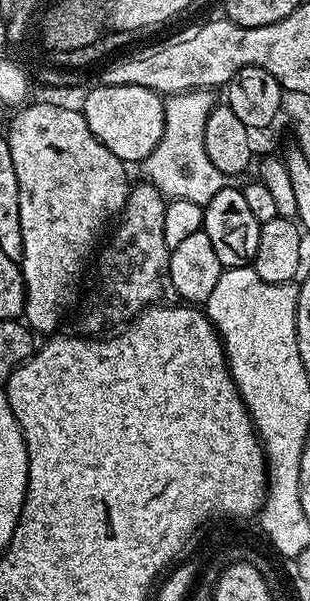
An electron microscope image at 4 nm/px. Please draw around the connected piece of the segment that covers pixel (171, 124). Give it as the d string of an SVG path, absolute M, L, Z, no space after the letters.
M193 90L170 95L164 101L165 128L157 148L141 164L146 179L153 183L168 199L191 200L206 205L209 200L223 190L225 177L213 166L205 150L205 125L217 100L208 90Z

